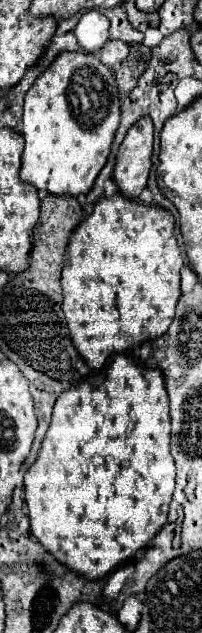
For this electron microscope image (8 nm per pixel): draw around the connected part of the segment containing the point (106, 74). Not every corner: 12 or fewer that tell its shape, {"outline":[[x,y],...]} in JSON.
{"outline":[[62,52],[26,94],[22,182],[88,194],[120,122],[114,72]]}

